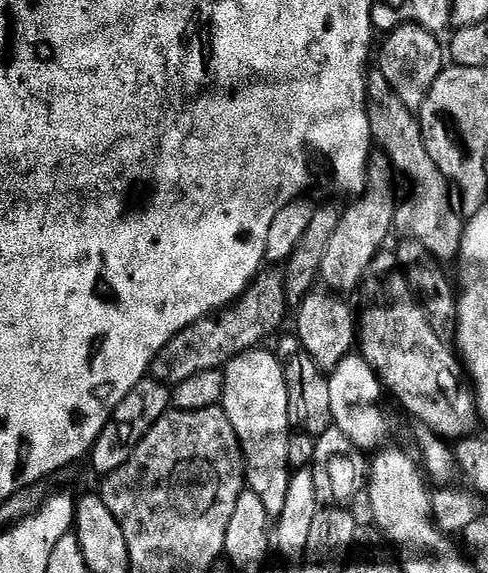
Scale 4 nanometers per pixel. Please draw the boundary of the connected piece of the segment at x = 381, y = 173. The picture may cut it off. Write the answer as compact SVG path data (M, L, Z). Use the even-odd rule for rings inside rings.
M376 151L368 158L368 188L363 194L357 196L351 202L349 209L345 208L341 215L341 221L338 223L338 229L331 236L330 243L327 244L326 255L322 258L319 280L322 282L325 290L331 291L337 295L355 294L364 281L366 271L370 263L375 259L376 254L385 248L384 240L388 237L388 232L393 232L396 224L396 206L398 204L398 189L392 186L394 174L392 164L385 153Z

